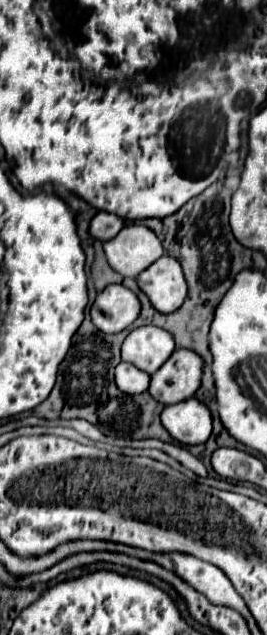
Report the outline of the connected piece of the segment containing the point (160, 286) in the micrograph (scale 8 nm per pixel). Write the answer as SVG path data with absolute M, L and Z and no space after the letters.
M162 255L160 259L156 259L154 265L144 269L136 277L136 283L160 313L176 311L186 297L182 267L170 255Z

